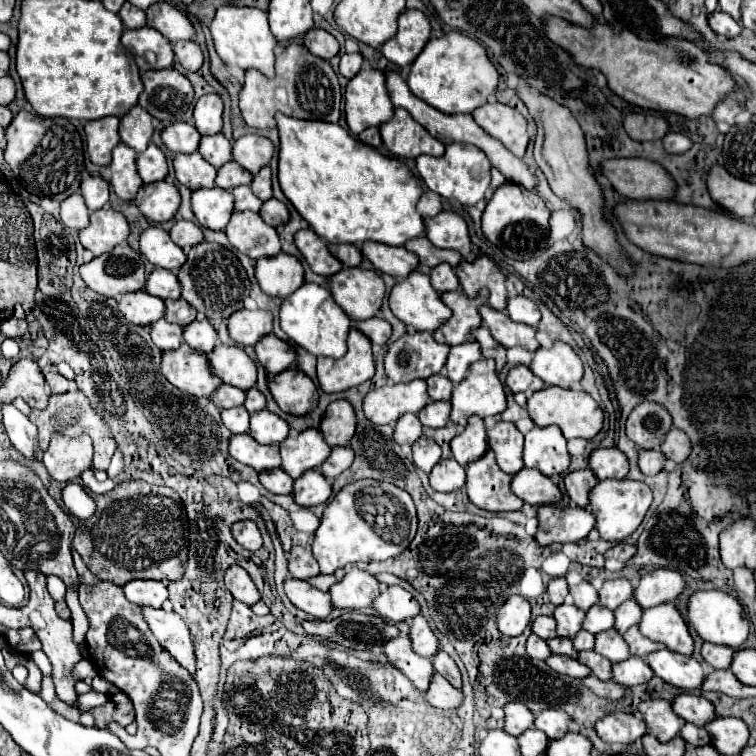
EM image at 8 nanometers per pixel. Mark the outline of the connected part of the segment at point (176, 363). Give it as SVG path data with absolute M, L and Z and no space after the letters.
M186 343L174 351L162 353L162 375L180 391L196 397L210 397L222 385L210 371L206 355L194 351Z

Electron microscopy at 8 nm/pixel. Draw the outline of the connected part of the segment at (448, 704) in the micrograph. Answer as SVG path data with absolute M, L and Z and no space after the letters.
M434 673L430 681L430 689L424 693L424 699L440 709L454 709L462 701L462 691L454 689L442 675Z

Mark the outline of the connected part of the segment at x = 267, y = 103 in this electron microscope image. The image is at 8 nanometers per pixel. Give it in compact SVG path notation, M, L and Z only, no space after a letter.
M290 43L276 55L276 77L268 79L262 73L248 69L240 91L240 111L244 121L256 129L272 129L274 113L280 111L298 119L318 119L338 123L340 119L340 85L334 69L326 59L312 55L304 45Z

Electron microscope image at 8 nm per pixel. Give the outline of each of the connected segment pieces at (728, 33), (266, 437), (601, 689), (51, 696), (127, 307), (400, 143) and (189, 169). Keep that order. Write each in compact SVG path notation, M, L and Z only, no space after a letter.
M714 11L714 13L710 13L710 15L708 15L708 25L710 25L710 29L712 29L716 35L726 37L726 39L732 39L732 37L736 37L736 35L742 31L740 23L736 23L736 21L734 21L730 15L726 15L724 11Z
M262 409L250 417L248 433L262 445L284 441L288 437L288 431L290 431L288 423L268 409Z
M588 675L584 681L582 681L594 695L602 697L602 699L610 699L610 701L618 701L622 695L624 695L624 687L614 683L612 679L610 681L598 681L594 675Z
M43 677L41 684L41 691L39 695L47 704L50 704L56 698L56 691L52 677Z
M146 291L124 293L118 297L118 307L122 315L134 325L152 325L164 317L164 301Z
M394 109L392 119L380 125L380 135L388 151L398 157L414 159L422 153L438 157L444 153L444 145L418 125L404 109Z
M178 153L174 157L174 171L176 179L186 185L190 191L202 189L202 187L214 187L216 169L200 157L200 153Z

